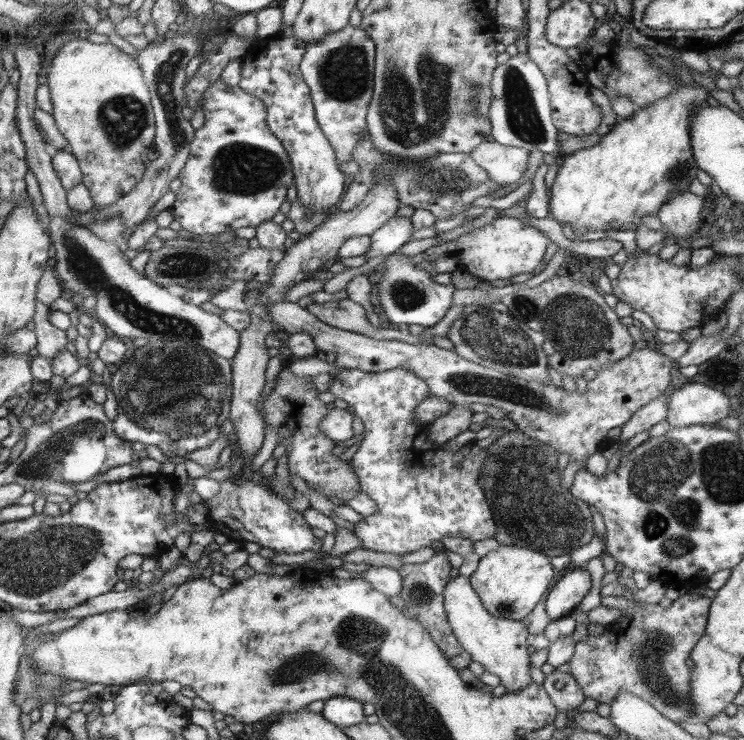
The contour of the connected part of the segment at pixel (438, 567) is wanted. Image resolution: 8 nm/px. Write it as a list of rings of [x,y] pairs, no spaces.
[[[445,548],[438,549],[430,560],[418,565],[400,566],[398,572],[402,575],[402,590],[398,594],[405,602],[404,613],[408,617],[420,621],[431,637],[435,639],[436,645],[444,651],[444,655],[448,657],[448,661],[455,667],[456,671],[462,671],[463,668],[468,668],[471,662],[471,654],[464,646],[460,644],[456,638],[451,623],[448,622],[447,609],[444,606],[444,588],[448,585],[450,578],[450,570],[452,567],[448,562],[448,551]]]

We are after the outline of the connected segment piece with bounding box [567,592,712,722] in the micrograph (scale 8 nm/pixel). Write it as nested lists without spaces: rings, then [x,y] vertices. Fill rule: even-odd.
[[[684,592],[673,600],[668,608],[659,604],[634,601],[634,608],[622,609],[618,620],[606,625],[606,631],[596,637],[586,637],[576,642],[574,655],[567,662],[570,675],[582,688],[585,698],[592,698],[598,703],[610,704],[620,692],[632,692],[642,700],[650,702],[658,712],[674,722],[684,722],[693,718],[692,705],[688,701],[691,685],[691,668],[686,660],[691,658],[691,651],[702,640],[706,632],[707,618],[710,616],[712,594],[700,595],[694,592]]]

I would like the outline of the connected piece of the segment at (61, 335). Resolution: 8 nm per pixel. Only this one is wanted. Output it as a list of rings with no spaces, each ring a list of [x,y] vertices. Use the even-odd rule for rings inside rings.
[[[36,299],[36,313],[34,313],[34,332],[37,336],[36,348],[30,351],[30,356],[52,359],[60,349],[70,347],[66,337],[66,331],[56,328],[50,323],[50,305],[46,305]]]

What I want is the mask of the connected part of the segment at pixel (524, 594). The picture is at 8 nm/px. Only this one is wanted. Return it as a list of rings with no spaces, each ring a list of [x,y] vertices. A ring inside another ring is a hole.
[[[500,545],[497,550],[488,552],[479,560],[478,566],[474,574],[470,576],[471,585],[475,587],[476,593],[483,601],[483,605],[487,607],[492,615],[498,618],[512,619],[513,621],[521,621],[524,616],[528,616],[534,606],[546,596],[546,592],[552,588],[554,584],[554,568],[548,555],[532,551],[526,548],[516,546]]]

